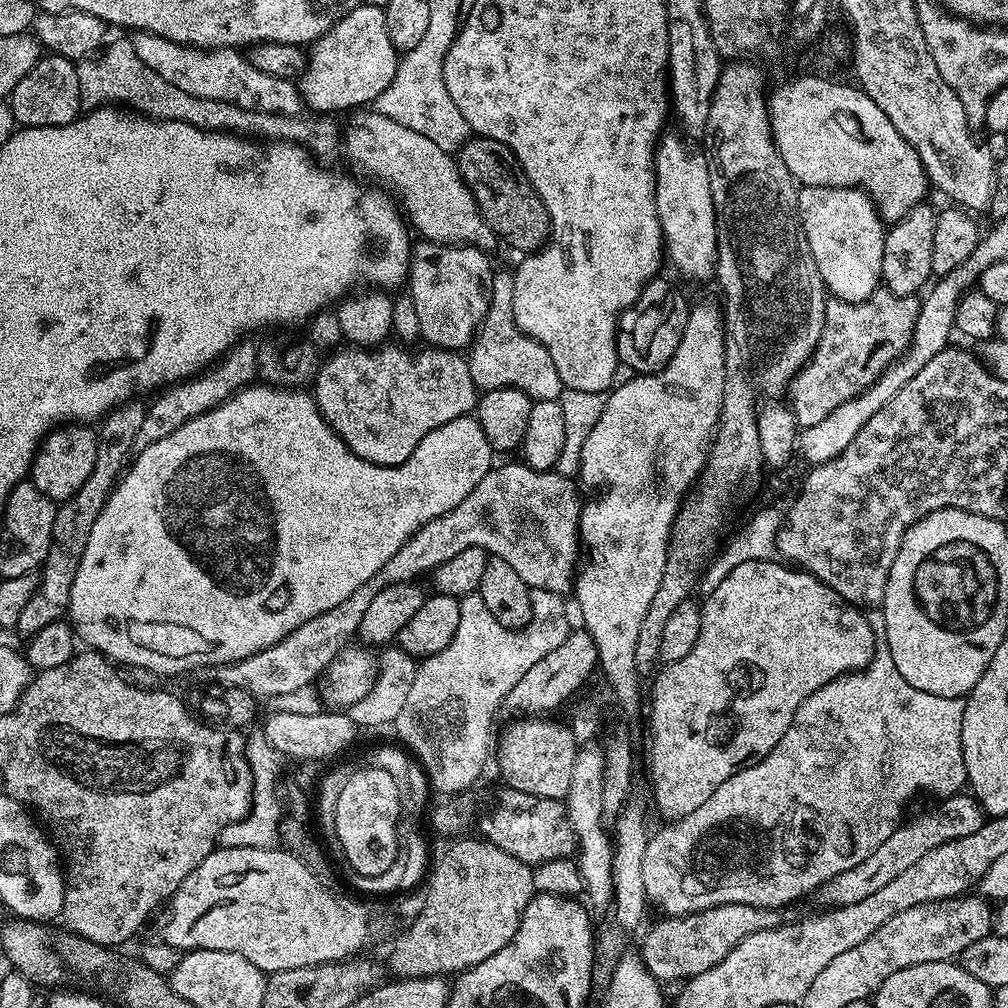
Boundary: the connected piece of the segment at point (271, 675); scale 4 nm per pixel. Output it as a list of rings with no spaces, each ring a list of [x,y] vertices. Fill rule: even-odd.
[[[523,462],[504,464],[501,468],[500,465],[492,467],[486,478],[482,478],[482,482],[478,482],[478,486],[474,486],[474,490],[470,490],[470,494],[466,494],[466,498],[462,498],[462,502],[458,502],[454,510],[423,524],[404,543],[402,550],[398,550],[398,554],[394,554],[394,558],[390,558],[390,562],[386,562],[386,566],[382,566],[382,570],[378,570],[378,574],[374,574],[370,582],[358,586],[358,590],[354,590],[354,594],[350,594],[346,602],[338,602],[334,610],[326,610],[326,614],[318,614],[310,618],[310,622],[302,622],[298,630],[294,630],[274,646],[258,654],[250,654],[250,658],[240,660],[237,664],[226,664],[215,669],[215,683],[241,688],[252,696],[261,699],[264,697],[265,700],[313,687],[316,684],[315,680],[319,681],[327,673],[328,667],[336,661],[338,654],[349,647],[351,640],[348,639],[359,633],[362,614],[366,614],[374,594],[378,594],[390,584],[415,581],[420,578],[416,576],[422,575],[423,572],[431,573],[440,564],[445,564],[450,558],[462,554],[462,550],[467,548],[481,548],[489,557],[507,562],[518,573],[518,578],[522,578],[522,582],[526,582],[529,588],[559,594],[571,593],[574,588],[574,573],[582,556],[582,545],[578,535],[582,496],[576,493],[577,485],[572,483],[569,477],[560,475],[556,470],[535,472]]]

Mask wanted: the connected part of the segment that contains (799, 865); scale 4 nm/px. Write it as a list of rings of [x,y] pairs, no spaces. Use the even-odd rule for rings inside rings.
[[[877,659],[861,674],[845,674],[830,681],[826,686],[822,686],[814,694],[810,694],[810,698],[806,698],[806,702],[802,702],[802,706],[794,714],[794,722],[786,730],[786,734],[782,734],[778,746],[774,746],[774,750],[770,750],[768,756],[758,761],[757,764],[748,765],[726,782],[722,782],[722,786],[718,786],[718,790],[714,790],[714,794],[710,794],[710,798],[706,798],[702,806],[698,806],[698,810],[680,817],[675,822],[665,823],[665,828],[660,828],[657,832],[655,829],[649,835],[646,858],[642,858],[642,878],[646,878],[646,894],[653,905],[657,904],[664,911],[662,913],[672,918],[688,916],[690,914],[688,908],[692,908],[692,904],[696,904],[696,908],[699,908],[700,911],[706,910],[704,904],[710,904],[713,908],[723,904],[749,904],[755,908],[783,909],[783,904],[792,904],[799,896],[804,896],[807,892],[815,893],[823,884],[830,882],[838,874],[846,874],[862,862],[866,862],[866,858],[870,858],[878,851],[882,842],[886,842],[886,838],[890,838],[892,831],[901,823],[900,807],[919,788],[924,792],[936,792],[939,788],[948,788],[944,790],[955,794],[967,785],[968,775],[962,750],[962,718],[964,717],[965,701],[960,698],[951,700],[934,694],[926,694],[922,690],[914,690],[914,686],[910,686],[910,682],[906,682],[906,678],[898,674],[898,666],[894,666],[892,660],[880,659]],[[728,816],[756,816],[756,820],[760,820],[764,828],[772,828],[772,836],[776,836],[776,872],[784,872],[784,876],[780,876],[784,884],[756,884],[756,896],[744,896],[740,888],[717,888],[716,885],[710,884],[706,888],[700,888],[702,882],[699,881],[695,870],[692,866],[688,868],[688,852],[692,852],[692,840],[696,840],[696,836],[700,836],[700,832],[704,832],[708,824],[716,824],[716,820],[728,820]]]

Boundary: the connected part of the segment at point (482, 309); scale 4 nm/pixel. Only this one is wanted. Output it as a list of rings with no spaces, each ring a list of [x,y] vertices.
[[[421,239],[413,247],[406,288],[414,302],[414,310],[418,310],[425,345],[464,350],[476,339],[492,297],[494,267],[488,256],[487,251],[470,244],[439,245],[433,240]]]

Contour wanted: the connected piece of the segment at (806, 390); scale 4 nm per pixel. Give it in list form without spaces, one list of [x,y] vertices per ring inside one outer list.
[[[878,290],[857,304],[829,298],[822,338],[812,359],[790,381],[790,407],[801,429],[818,426],[822,418],[858,393],[865,392],[886,369],[912,345],[920,300],[916,296],[895,296]]]

